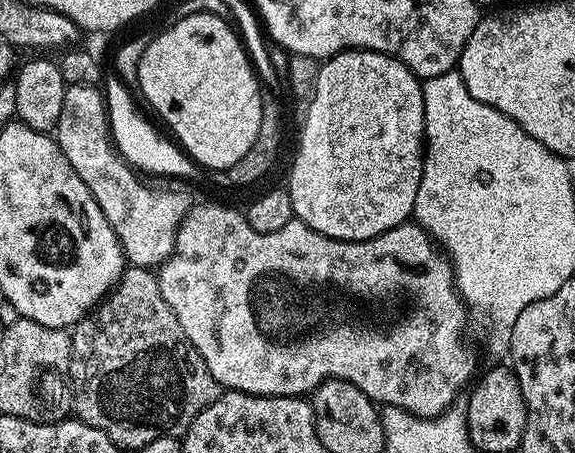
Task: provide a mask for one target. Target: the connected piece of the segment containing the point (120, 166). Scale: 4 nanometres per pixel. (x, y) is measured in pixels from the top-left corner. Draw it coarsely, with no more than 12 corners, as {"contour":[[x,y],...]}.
{"contour":[[66,86],[55,138],[126,260],[160,268],[194,206],[113,142],[100,86]]}

